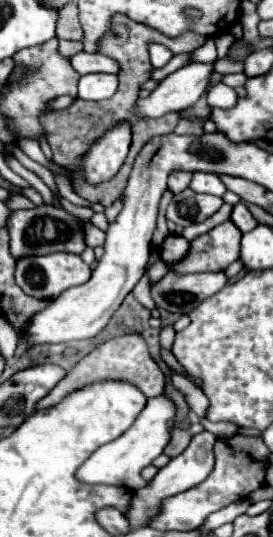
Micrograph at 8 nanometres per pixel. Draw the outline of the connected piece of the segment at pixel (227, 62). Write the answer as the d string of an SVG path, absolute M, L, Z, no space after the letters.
M219 59L213 63L215 65L215 71L221 73L221 75L227 75L227 73L239 73L243 71L243 63L241 61L231 61L231 59Z

